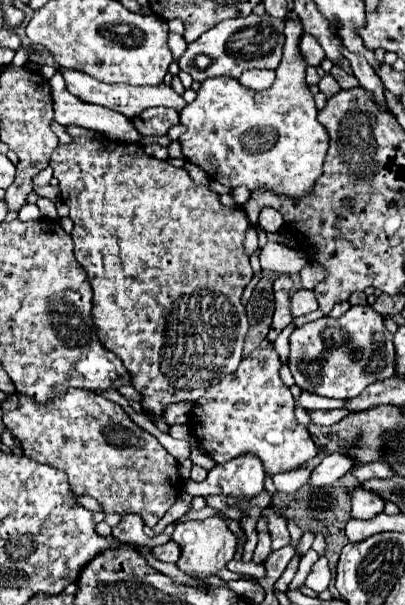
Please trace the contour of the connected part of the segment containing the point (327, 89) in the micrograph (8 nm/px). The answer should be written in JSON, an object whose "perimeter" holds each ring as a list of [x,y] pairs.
{"perimeter":[[[326,74],[322,80],[320,80],[320,92],[324,92],[328,98],[330,96],[334,96],[334,94],[338,94],[342,88],[340,88],[340,84],[334,80],[334,78],[330,78],[330,74]]]}

